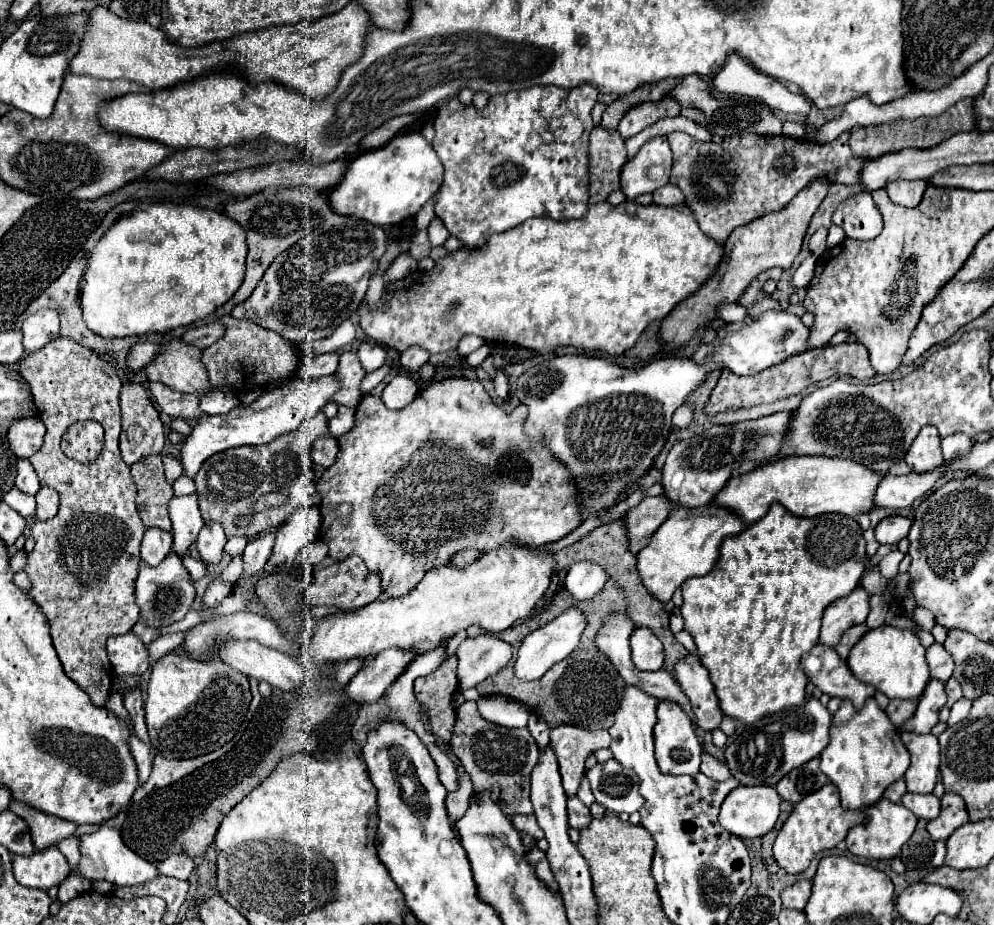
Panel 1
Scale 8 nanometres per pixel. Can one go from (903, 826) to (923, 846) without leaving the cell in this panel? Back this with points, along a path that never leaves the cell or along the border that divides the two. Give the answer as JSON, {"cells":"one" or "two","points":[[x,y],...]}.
{"cells":"two","points":[[899,856],[902,847],[908,842],[908,839],[910,839],[910,837],[912,837],[912,835],[914,834],[919,818]]}

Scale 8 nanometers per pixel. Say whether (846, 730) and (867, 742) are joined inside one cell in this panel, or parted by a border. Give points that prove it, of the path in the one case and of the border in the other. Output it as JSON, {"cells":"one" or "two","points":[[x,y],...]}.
{"cells":"one","points":[[860,728]]}

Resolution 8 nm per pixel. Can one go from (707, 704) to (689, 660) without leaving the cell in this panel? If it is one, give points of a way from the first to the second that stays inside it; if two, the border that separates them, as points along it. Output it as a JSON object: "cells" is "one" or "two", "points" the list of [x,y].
{"cells":"one","points":[[705,704],[696,668]]}

